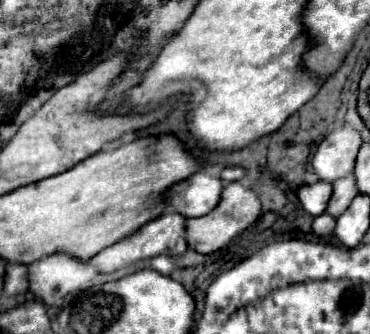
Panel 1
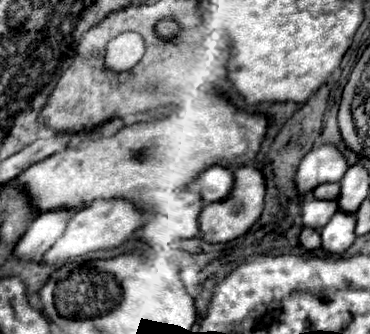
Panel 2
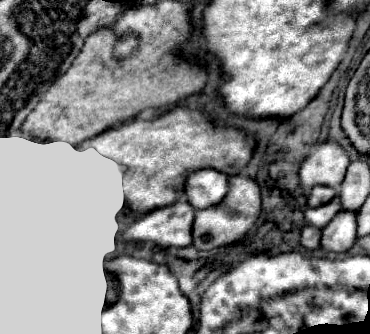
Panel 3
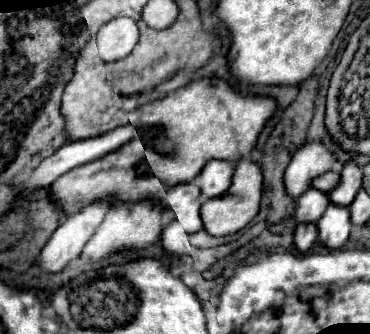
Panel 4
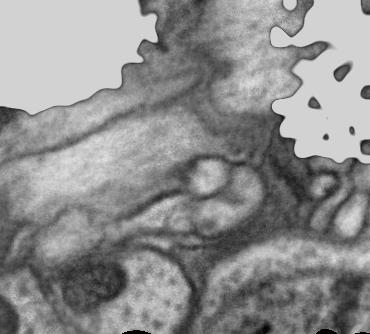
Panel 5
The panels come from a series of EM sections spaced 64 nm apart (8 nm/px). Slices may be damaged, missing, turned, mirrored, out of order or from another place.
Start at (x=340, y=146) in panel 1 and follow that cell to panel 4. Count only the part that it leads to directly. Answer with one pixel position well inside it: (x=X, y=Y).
(x=313, y=159)

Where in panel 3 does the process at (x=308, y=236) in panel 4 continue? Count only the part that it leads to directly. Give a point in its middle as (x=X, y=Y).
(x=311, y=237)

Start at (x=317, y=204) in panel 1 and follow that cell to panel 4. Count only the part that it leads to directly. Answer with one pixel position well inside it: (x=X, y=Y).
(x=326, y=183)

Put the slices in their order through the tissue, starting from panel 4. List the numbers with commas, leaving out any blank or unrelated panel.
4, 2, 3, 5, 1

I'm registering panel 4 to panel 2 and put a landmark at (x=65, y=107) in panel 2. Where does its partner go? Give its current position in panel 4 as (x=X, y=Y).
(x=71, y=125)

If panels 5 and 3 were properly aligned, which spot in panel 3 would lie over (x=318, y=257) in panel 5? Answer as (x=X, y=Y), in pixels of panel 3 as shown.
(x=312, y=268)

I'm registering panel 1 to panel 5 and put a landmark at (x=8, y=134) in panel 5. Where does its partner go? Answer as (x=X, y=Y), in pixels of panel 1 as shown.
(x=4, y=163)

